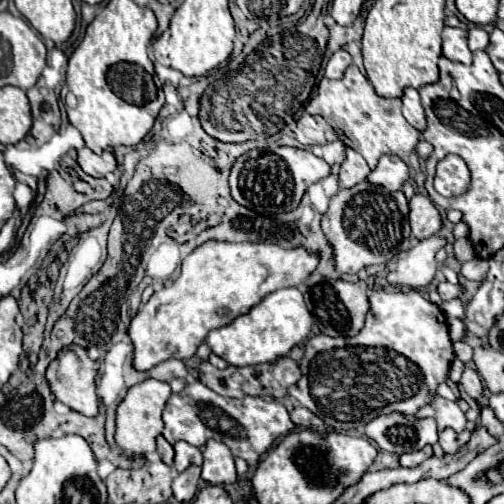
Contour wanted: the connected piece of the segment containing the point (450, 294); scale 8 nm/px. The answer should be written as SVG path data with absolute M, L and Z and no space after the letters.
M441 282L441 284L439 284L439 288L437 288L437 292L441 294L441 298L443 298L443 300L453 300L453 298L461 298L461 296L463 296L463 292L465 292L465 288L463 288L461 284Z

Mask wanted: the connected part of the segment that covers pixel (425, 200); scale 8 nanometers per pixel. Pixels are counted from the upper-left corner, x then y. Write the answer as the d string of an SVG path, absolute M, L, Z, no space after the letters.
M415 194L409 202L411 206L411 232L415 238L423 240L423 238L429 238L433 234L439 232L439 228L443 226L441 222L441 214L439 210L435 208L435 204L431 202L429 196L423 196L423 194Z

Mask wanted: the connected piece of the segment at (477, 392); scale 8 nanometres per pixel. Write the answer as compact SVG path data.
M465 368L459 386L461 386L471 398L475 398L475 400L479 400L479 398L483 396L483 384L481 384L481 378L479 378L479 374L477 374L473 368Z

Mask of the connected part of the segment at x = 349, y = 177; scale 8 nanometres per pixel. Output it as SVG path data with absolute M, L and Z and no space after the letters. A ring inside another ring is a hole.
M347 148L347 158L341 164L341 172L339 172L339 186L341 188L353 188L355 184L367 180L371 168L367 166L365 158L361 154L357 154L355 150Z

